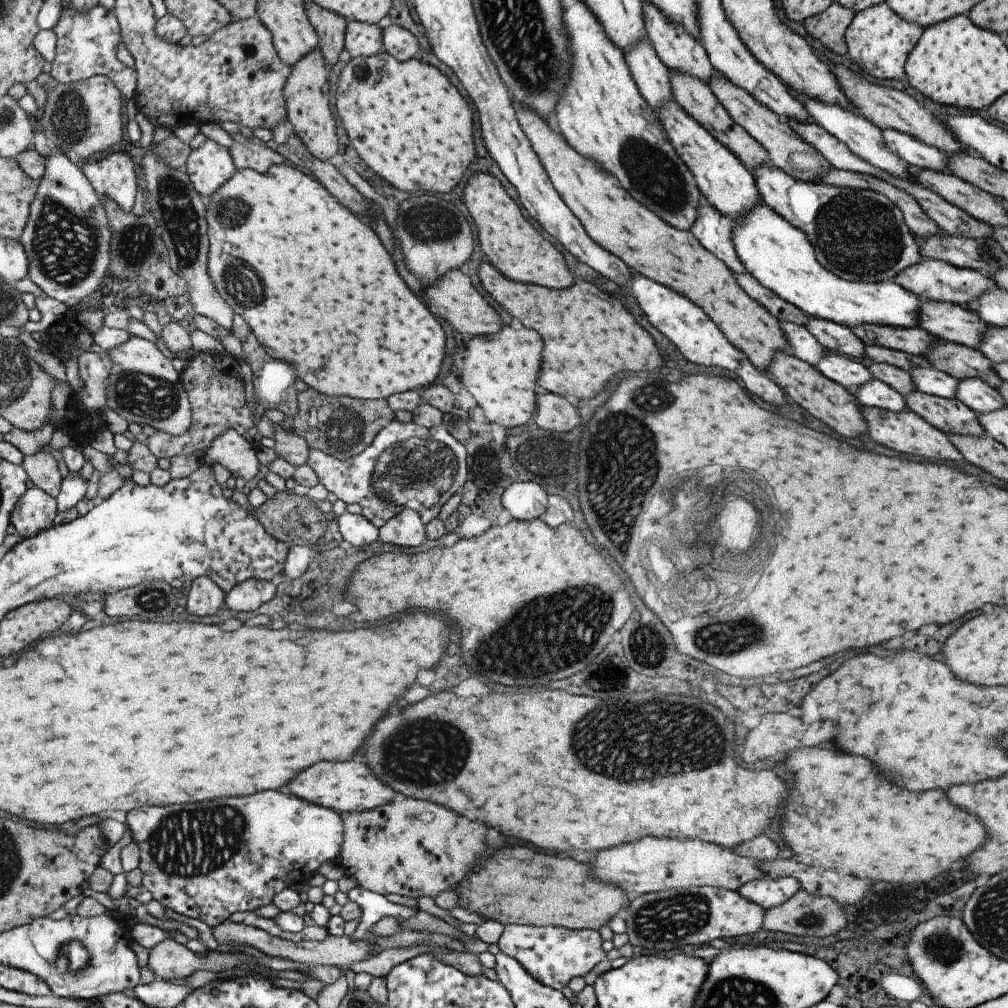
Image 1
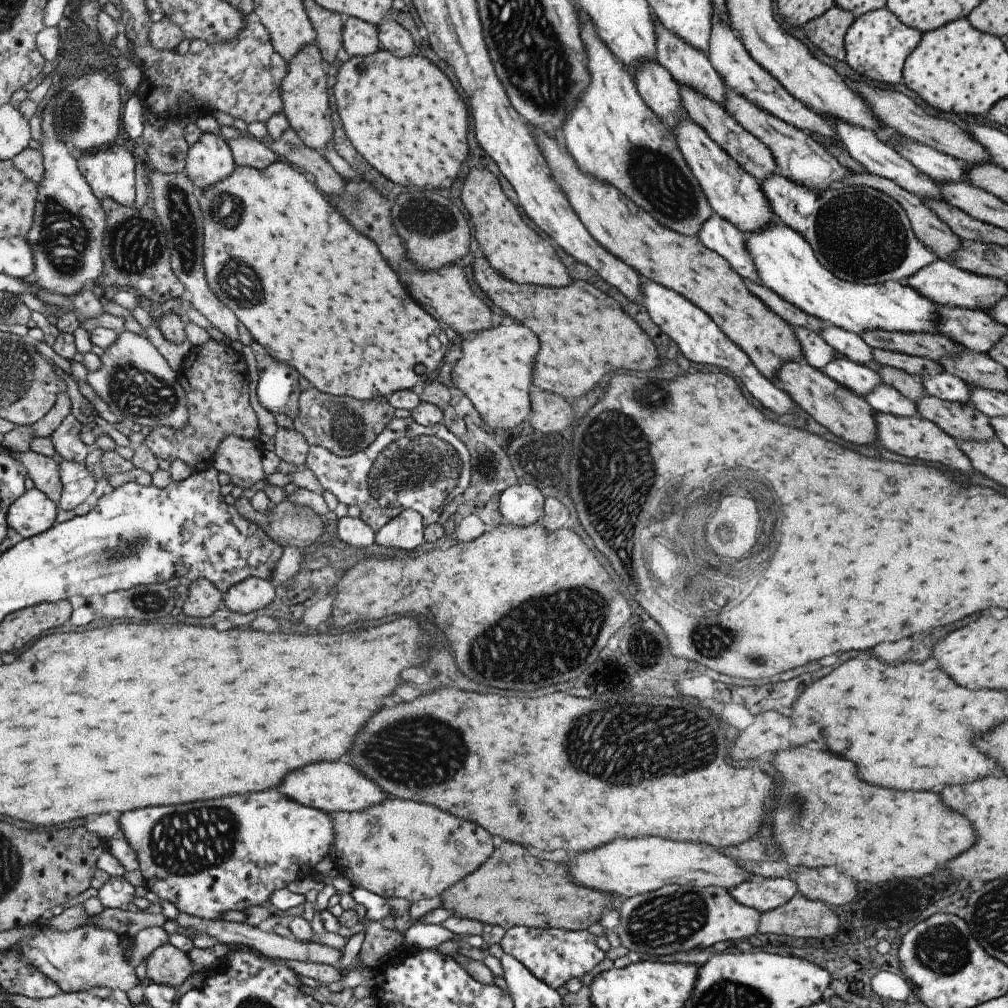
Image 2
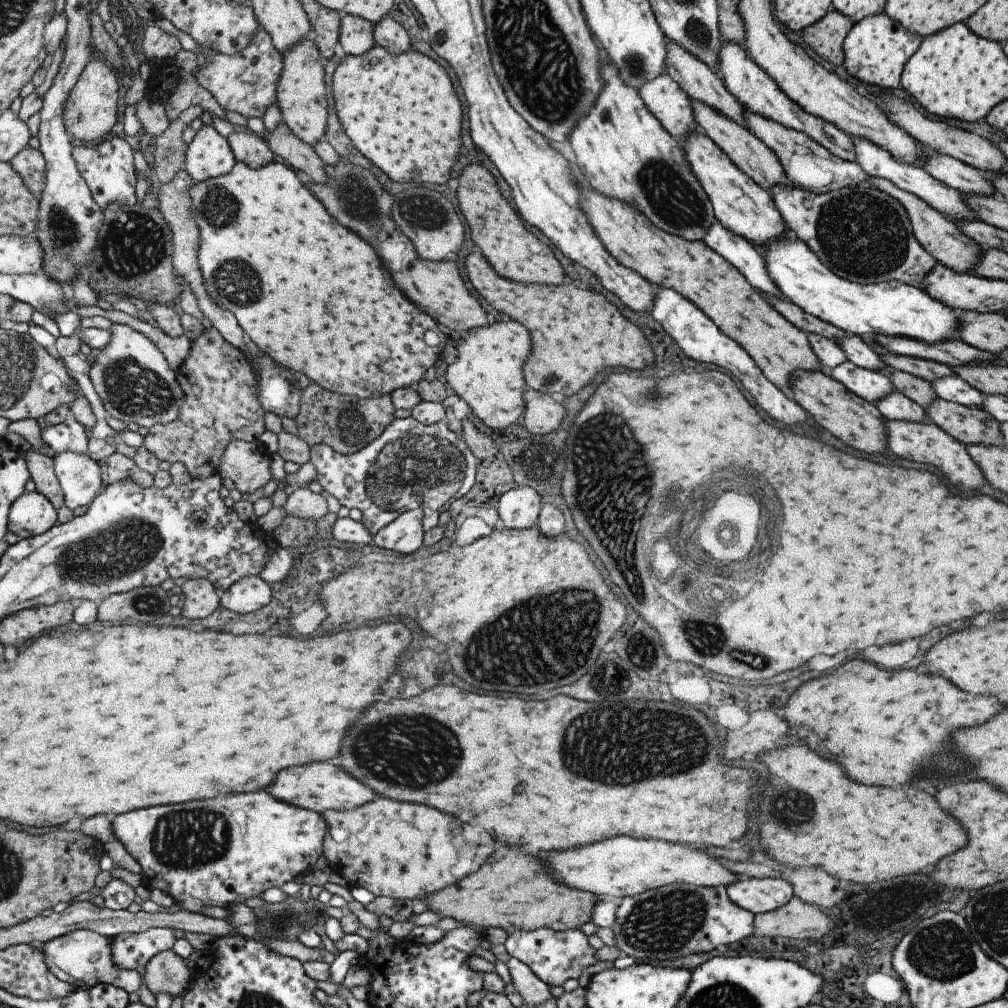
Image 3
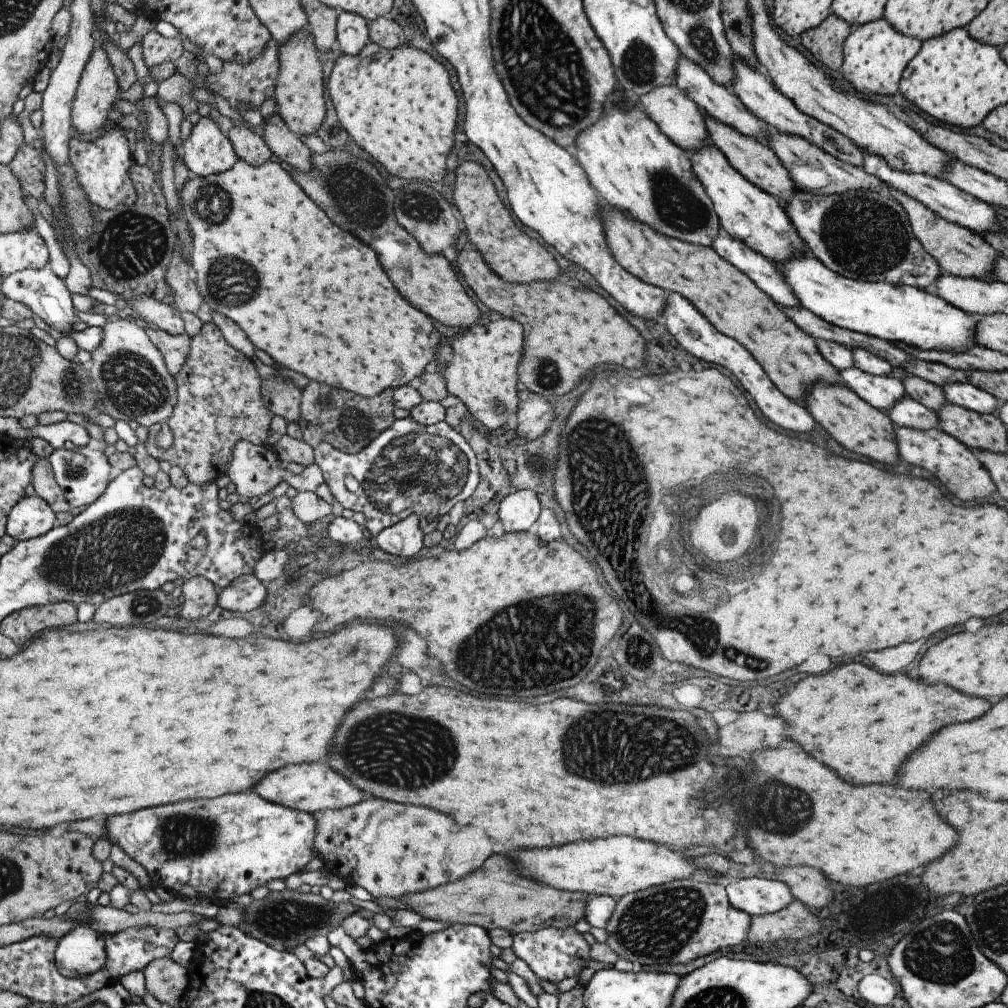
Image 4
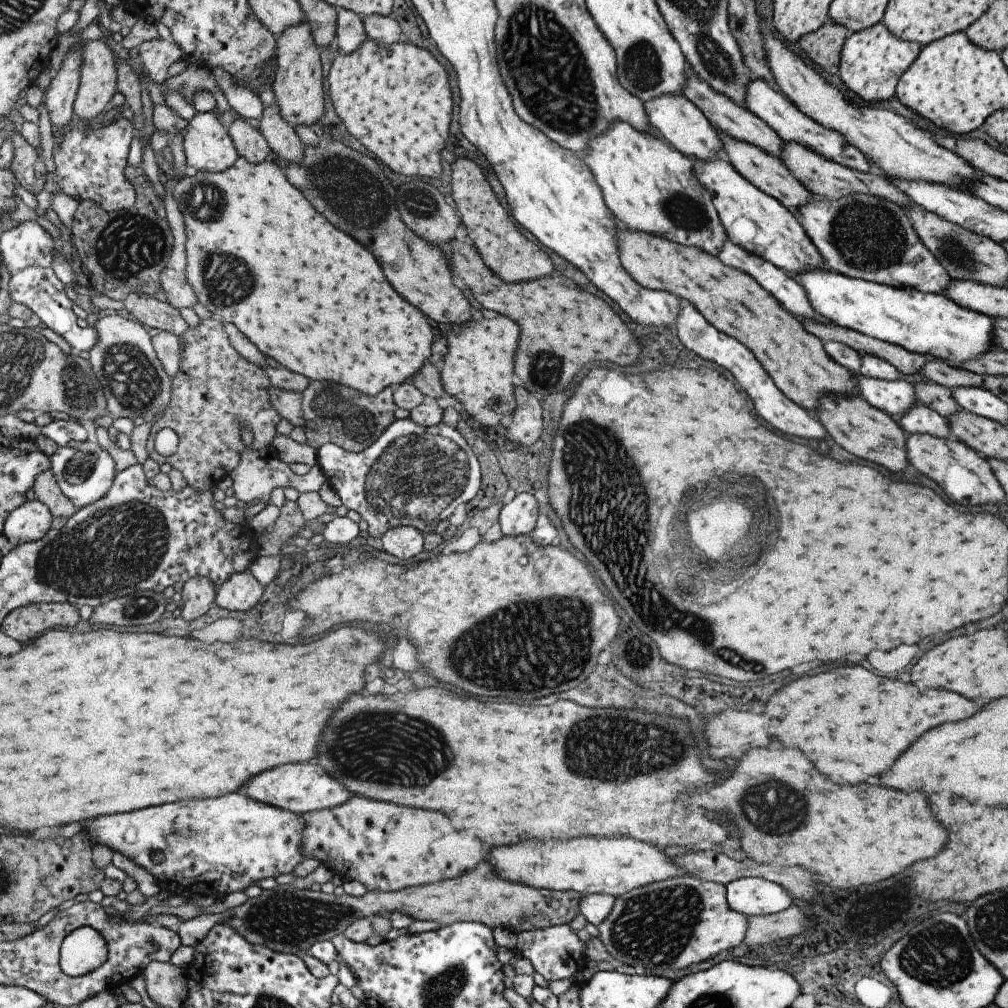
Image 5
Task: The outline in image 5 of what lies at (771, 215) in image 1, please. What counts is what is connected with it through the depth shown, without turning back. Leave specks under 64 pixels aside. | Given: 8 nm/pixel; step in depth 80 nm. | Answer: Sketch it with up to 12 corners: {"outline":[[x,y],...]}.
{"outline":[[823,268],[795,278],[831,323],[958,365],[992,317]]}

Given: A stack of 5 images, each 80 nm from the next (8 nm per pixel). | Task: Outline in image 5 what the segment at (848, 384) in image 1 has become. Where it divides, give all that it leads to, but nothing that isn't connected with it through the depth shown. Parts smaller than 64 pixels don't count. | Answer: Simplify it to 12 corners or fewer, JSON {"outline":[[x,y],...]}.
{"outline":[[854,374],[857,395],[898,419],[916,405],[913,385]]}

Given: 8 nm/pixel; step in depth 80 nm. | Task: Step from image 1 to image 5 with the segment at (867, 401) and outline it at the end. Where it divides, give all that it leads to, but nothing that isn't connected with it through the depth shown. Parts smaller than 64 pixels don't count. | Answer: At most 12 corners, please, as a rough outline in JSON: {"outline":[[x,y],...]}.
{"outline":[[917,404],[897,419],[905,434],[951,438],[947,419]]}

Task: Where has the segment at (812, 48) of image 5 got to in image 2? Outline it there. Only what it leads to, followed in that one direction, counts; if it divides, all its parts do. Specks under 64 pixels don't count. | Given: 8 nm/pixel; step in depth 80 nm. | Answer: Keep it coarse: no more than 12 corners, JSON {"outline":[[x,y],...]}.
{"outline":[[833,4],[801,28],[812,46],[843,61],[854,19]]}

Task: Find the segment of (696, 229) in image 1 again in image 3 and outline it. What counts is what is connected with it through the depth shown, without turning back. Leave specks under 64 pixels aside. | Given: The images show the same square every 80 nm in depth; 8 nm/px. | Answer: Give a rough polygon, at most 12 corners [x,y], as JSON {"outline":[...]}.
{"outline":[[717,222],[702,241],[754,289],[787,300],[757,246]]}

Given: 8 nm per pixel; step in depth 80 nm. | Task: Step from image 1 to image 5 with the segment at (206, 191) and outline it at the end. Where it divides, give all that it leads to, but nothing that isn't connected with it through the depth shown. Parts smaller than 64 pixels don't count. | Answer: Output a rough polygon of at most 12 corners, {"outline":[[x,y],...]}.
{"outline":[[195,111],[182,136],[186,163],[216,173],[237,160],[216,111]]}

